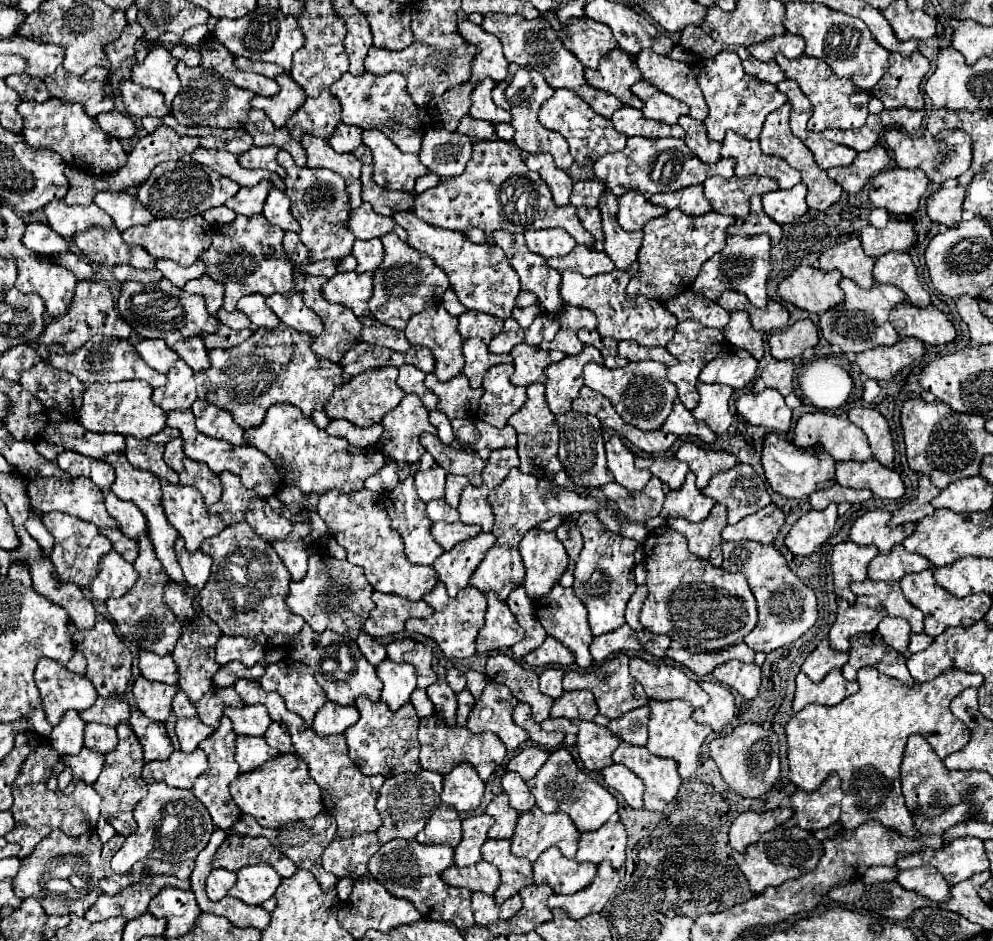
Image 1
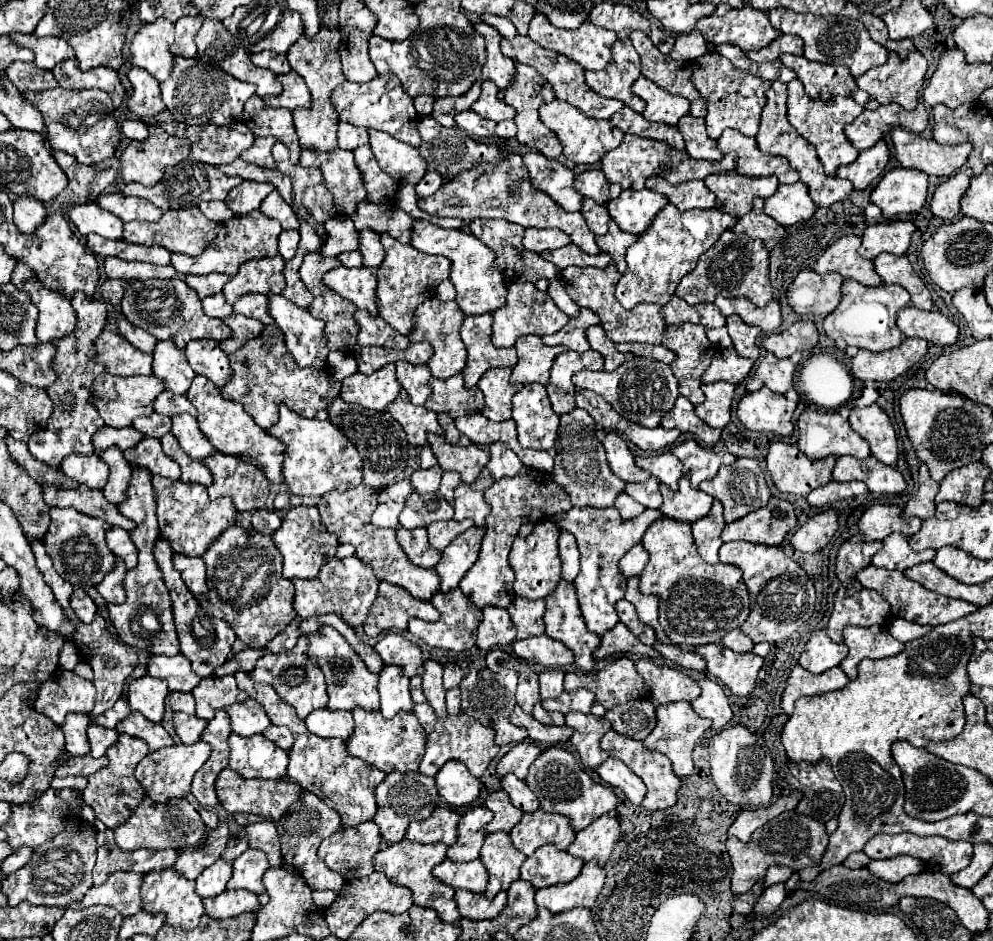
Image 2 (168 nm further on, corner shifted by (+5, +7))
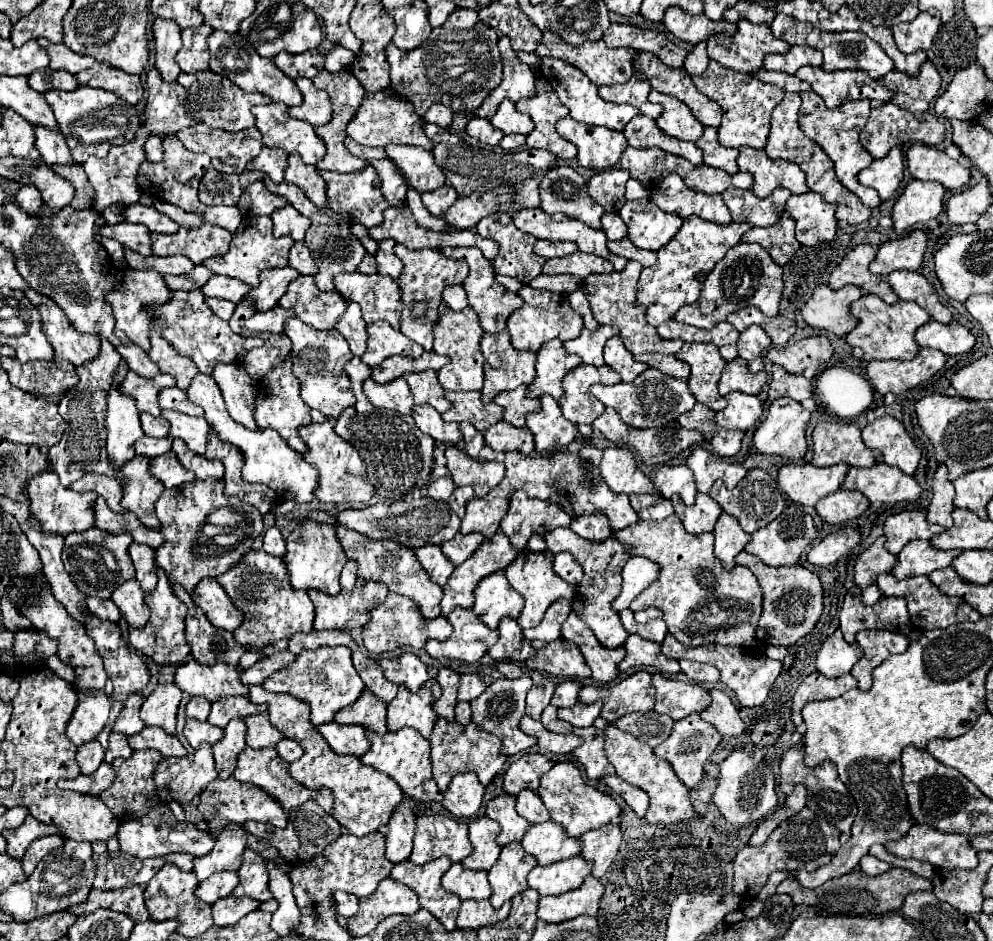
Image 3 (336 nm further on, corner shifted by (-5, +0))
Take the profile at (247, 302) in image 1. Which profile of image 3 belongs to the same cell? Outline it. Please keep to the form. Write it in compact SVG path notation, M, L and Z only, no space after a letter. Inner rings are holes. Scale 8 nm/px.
M280 306L264 312L264 314L254 314L250 320L246 320L246 330L252 330L252 332L276 332L280 334L284 330L284 320L294 316L292 310L284 310Z

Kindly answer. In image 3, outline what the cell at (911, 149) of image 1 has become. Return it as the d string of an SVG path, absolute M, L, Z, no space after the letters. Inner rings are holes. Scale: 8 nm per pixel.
M914 144L910 146L906 158L908 170L916 180L934 180L948 190L960 190L970 180L970 170L936 146Z

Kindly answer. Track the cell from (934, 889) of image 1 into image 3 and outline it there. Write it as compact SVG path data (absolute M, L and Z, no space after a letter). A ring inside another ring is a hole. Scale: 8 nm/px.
M864 856L862 860L860 860L860 868L862 868L862 872L866 872L868 876L878 876L878 874L884 874L886 870L890 870L892 868L892 864L888 864L888 862L884 862L884 860L878 860L878 858L874 858L874 856Z

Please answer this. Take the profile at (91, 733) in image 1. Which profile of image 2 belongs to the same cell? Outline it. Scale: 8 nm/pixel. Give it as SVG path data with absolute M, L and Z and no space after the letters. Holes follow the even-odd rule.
M90 723L88 725L88 739L90 739L90 755L92 757L102 757L106 753L106 749L116 743L118 731Z

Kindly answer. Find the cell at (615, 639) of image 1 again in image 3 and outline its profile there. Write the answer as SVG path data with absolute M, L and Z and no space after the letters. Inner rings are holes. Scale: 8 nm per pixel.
M632 634L632 636L628 636L624 648L626 648L626 658L618 664L620 672L628 672L636 666L654 666L660 672L672 672L672 674L680 672L680 664L676 660L666 658L660 652L660 644L656 644L656 642L650 642L650 640L644 640L644 638Z

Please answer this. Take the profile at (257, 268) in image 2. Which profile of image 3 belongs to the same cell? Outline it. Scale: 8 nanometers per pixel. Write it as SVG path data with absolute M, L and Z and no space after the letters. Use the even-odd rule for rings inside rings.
M290 266L262 270L260 272L260 286L252 288L246 298L254 300L258 312L268 312L278 304L278 300L286 294L288 284L296 278L298 278L298 272Z

